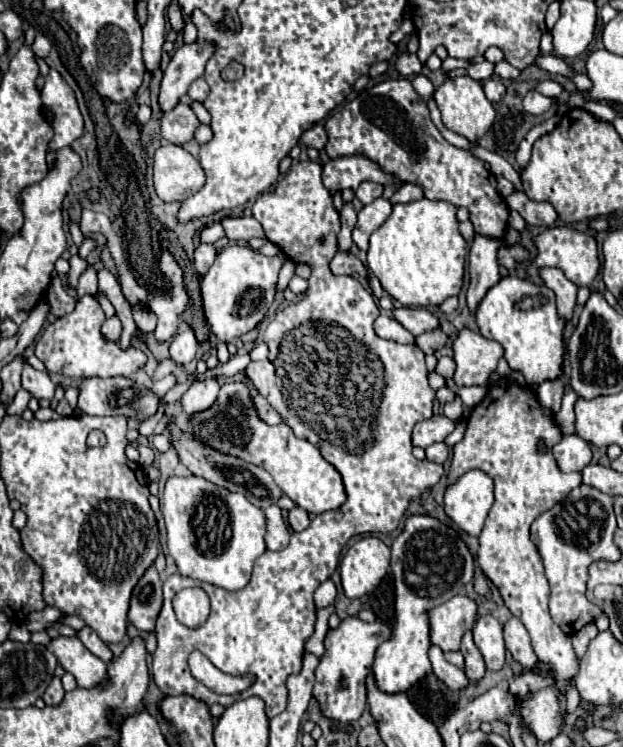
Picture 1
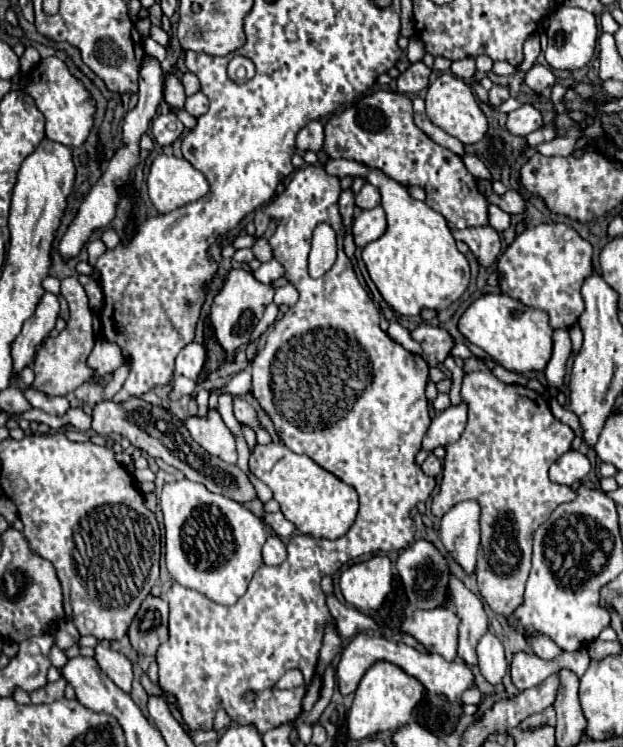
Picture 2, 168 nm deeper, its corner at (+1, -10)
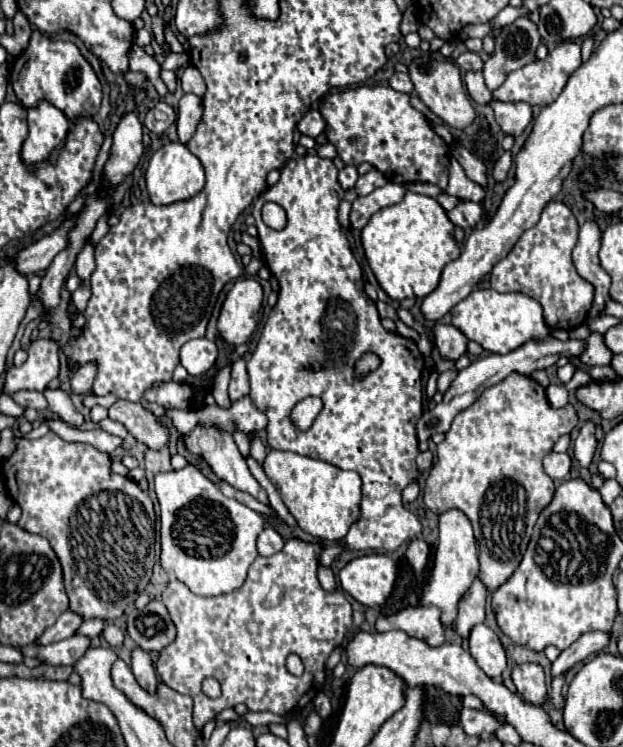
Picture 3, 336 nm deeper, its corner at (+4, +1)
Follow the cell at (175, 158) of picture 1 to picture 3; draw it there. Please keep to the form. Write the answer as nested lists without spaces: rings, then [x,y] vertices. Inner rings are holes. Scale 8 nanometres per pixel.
[[[167,142],[151,156],[145,180],[147,180],[147,192],[153,204],[171,204],[177,200],[191,198],[197,192],[201,192],[205,186],[205,170],[203,170],[201,160],[193,152],[189,152],[185,144]]]

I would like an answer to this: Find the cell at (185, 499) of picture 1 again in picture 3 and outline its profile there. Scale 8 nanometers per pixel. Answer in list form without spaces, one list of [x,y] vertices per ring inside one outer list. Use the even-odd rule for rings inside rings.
[[[187,464],[181,470],[171,470],[155,476],[155,494],[161,506],[161,566],[167,572],[173,572],[177,580],[189,586],[191,592],[199,596],[221,596],[229,594],[245,582],[251,562],[257,558],[255,540],[265,528],[263,516],[243,506],[241,502],[227,498],[219,488],[201,474],[193,464]]]

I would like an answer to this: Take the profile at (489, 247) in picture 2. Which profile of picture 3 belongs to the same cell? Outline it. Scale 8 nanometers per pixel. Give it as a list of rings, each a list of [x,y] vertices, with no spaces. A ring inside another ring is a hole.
[[[463,200],[459,206],[455,206],[451,212],[447,212],[447,216],[449,216],[449,220],[451,220],[455,226],[457,226],[457,222],[463,222],[463,226],[475,228],[475,226],[481,222],[483,208],[481,208],[481,204]]]

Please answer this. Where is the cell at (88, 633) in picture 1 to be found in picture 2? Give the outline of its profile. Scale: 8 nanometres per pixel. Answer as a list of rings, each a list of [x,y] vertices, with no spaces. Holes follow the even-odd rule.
[[[100,643],[96,647],[96,661],[122,691],[126,691],[126,693],[132,691],[132,677],[134,677],[132,675],[132,665],[122,653],[118,653],[118,651],[110,649],[108,645]]]

